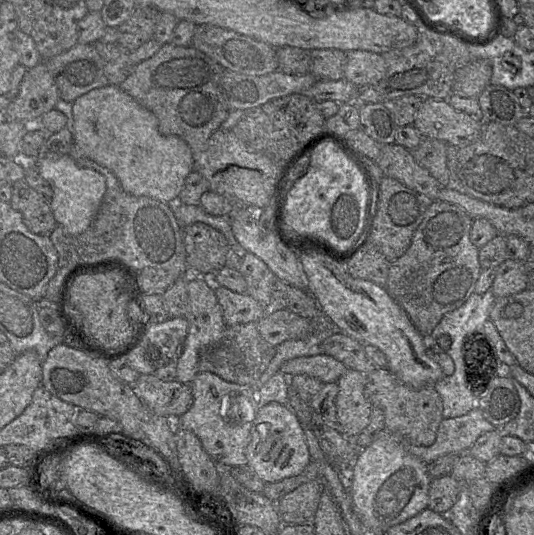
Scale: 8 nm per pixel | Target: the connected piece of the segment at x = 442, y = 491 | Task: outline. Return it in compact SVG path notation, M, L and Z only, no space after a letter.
M452 475L432 479L428 492L428 508L436 513L447 516L450 509L456 503L462 486L463 483Z

